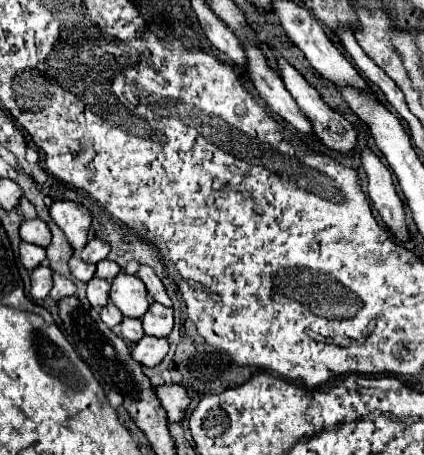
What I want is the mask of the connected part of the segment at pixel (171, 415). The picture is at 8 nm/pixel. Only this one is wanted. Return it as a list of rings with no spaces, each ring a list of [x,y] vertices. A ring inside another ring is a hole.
[[[160,384],[156,386],[156,396],[168,414],[168,422],[182,422],[190,404],[186,388],[180,384]]]

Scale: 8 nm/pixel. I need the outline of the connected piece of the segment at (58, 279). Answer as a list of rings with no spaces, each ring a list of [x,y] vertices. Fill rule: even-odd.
[[[54,274],[54,288],[52,288],[50,296],[58,302],[58,300],[62,300],[66,296],[72,296],[72,294],[76,294],[76,284],[62,274]]]

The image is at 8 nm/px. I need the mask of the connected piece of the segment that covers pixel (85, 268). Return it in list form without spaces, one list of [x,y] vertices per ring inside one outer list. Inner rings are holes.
[[[72,256],[70,258],[70,270],[72,270],[72,274],[74,274],[76,280],[88,282],[96,274],[96,264],[88,264],[88,262],[80,260],[78,256]]]

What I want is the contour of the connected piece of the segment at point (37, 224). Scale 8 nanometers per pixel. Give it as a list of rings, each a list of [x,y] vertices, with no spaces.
[[[32,218],[32,220],[22,222],[20,238],[24,242],[30,242],[30,244],[46,248],[50,244],[50,240],[52,240],[52,234],[50,234],[50,228],[46,226],[46,222],[42,222],[40,218]]]

